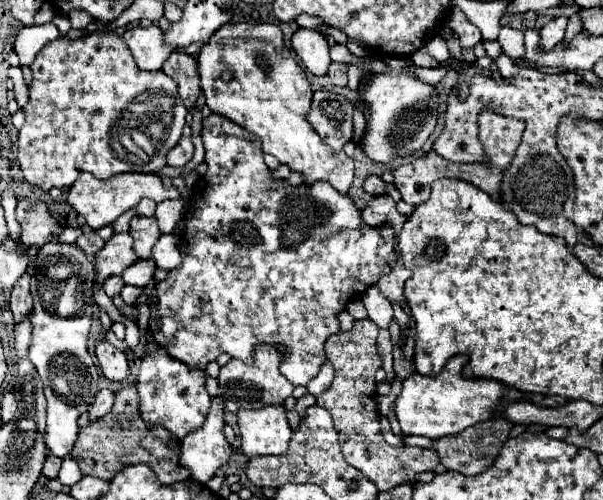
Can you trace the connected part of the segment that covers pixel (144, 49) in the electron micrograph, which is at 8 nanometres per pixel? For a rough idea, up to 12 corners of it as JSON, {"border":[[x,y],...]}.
{"border":[[161,29],[125,31],[127,47],[137,65],[161,69],[171,49],[163,45]]}

